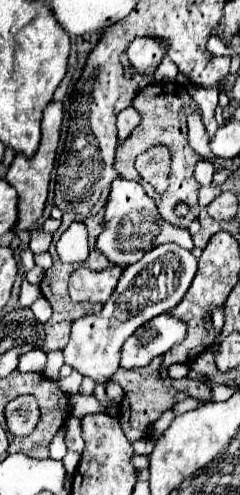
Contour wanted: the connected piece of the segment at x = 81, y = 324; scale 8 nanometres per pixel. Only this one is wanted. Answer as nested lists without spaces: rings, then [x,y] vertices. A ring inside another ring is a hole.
[[[160,244],[148,250],[142,260],[124,268],[114,294],[98,314],[84,316],[72,324],[70,342],[64,348],[64,362],[96,382],[108,382],[120,366],[120,348],[144,322],[178,306],[196,274],[196,258],[178,244]]]

